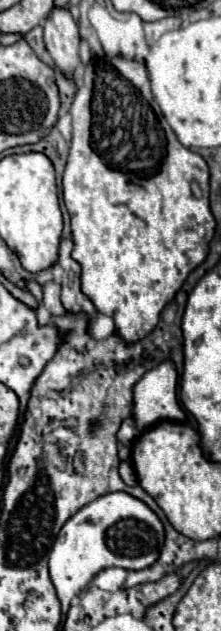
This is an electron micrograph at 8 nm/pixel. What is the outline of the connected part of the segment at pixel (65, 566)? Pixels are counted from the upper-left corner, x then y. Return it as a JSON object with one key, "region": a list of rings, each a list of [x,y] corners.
{"region":[[[112,492],[96,498],[78,510],[60,530],[50,552],[50,578],[62,602],[62,614],[80,590],[104,568],[120,566],[126,570],[142,570],[152,566],[164,546],[164,526],[160,518],[138,498],[126,492]]]}

